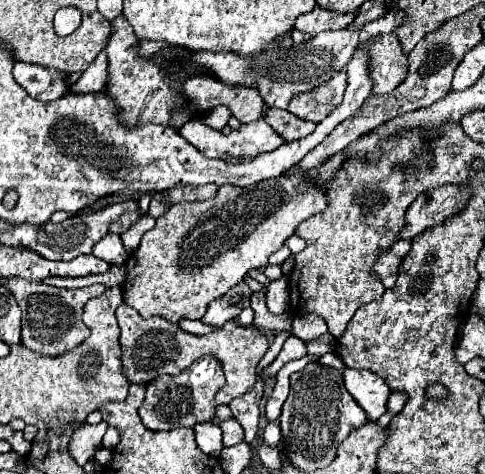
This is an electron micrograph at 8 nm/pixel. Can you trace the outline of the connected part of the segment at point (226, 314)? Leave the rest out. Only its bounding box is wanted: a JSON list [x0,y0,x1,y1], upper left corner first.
[202,281,252,327]

